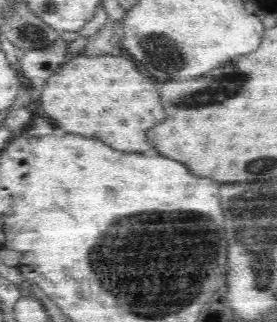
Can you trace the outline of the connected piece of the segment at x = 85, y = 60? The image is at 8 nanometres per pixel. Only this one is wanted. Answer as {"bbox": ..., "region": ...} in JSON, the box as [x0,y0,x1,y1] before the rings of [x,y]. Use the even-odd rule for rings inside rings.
{"bbox":[40,53,166,153],"region":[[[78,53],[69,57],[47,80],[46,87],[41,92],[40,103],[42,109],[52,118],[53,125],[60,133],[86,135],[102,139],[104,143],[118,149],[118,151],[134,151],[142,153],[152,145],[146,139],[146,129],[154,127],[154,123],[162,123],[166,117],[164,107],[160,103],[160,95],[152,79],[142,75],[136,65],[130,61],[127,54],[112,55],[98,54],[86,56]]]}

